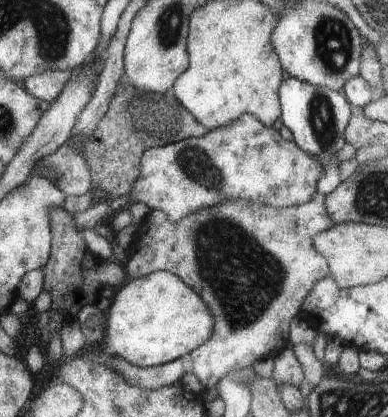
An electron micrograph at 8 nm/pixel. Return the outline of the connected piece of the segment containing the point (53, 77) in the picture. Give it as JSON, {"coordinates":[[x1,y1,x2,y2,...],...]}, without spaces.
{"coordinates":[[77,69,67,71,67,73,45,71,45,73,39,73,35,77,29,77,27,81,23,81,23,85,25,85,27,93,31,93,33,97,37,97,37,99,41,99,41,101,51,105,61,95,63,87,71,81,73,73,77,73]]}

